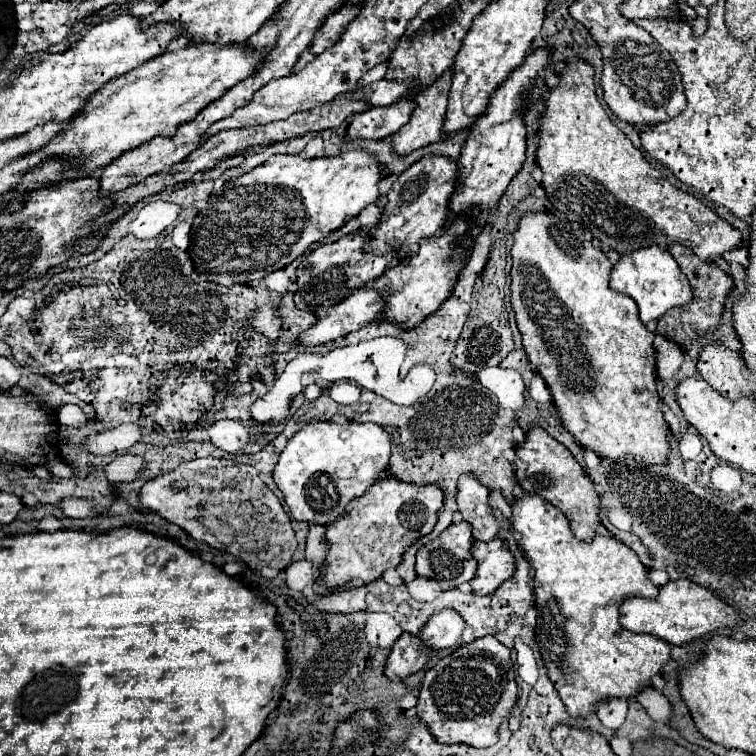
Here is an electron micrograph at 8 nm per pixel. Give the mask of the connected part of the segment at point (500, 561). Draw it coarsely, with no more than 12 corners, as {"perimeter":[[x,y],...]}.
{"perimeter":[[498,538],[474,542],[478,562],[470,580],[478,596],[492,594],[516,570]]}

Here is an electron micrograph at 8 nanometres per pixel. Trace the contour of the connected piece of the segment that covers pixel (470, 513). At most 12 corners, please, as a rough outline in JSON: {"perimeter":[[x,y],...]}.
{"perimeter":[[472,474],[458,480],[460,518],[472,538],[490,542],[498,522],[490,490]]}

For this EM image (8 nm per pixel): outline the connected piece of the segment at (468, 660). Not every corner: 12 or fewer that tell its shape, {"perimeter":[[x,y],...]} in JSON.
{"perimeter":[[492,636],[426,672],[416,716],[440,744],[498,742],[518,688]]}

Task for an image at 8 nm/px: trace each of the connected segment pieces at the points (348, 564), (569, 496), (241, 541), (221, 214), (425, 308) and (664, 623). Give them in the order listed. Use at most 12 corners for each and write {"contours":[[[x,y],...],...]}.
{"contours":[[[374,482],[326,528],[314,592],[370,584],[434,530],[436,484]],[[540,426],[516,444],[514,474],[592,540],[600,498],[570,450]],[[186,462],[140,502],[268,580],[296,536],[248,464]],[[362,148],[214,190],[188,256],[220,286],[288,266],[378,200]],[[458,218],[388,268],[380,320],[416,328],[454,290],[474,238]],[[670,580],[626,598],[620,624],[682,646],[738,614],[708,588]]]}

